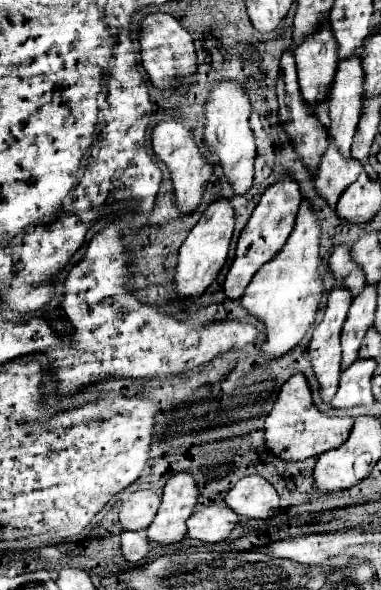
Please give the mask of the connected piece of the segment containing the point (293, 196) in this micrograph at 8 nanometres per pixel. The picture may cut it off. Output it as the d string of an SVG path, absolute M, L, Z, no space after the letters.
M284 174L278 182L274 182L270 188L266 188L266 192L262 194L258 206L254 208L246 228L242 230L242 234L238 238L236 256L234 256L234 262L232 262L226 282L224 282L226 298L240 298L244 294L244 288L256 274L256 270L262 264L266 264L278 250L282 250L282 246L286 244L286 238L292 232L300 200L302 200L302 194L300 194L298 182L294 182L288 174Z

